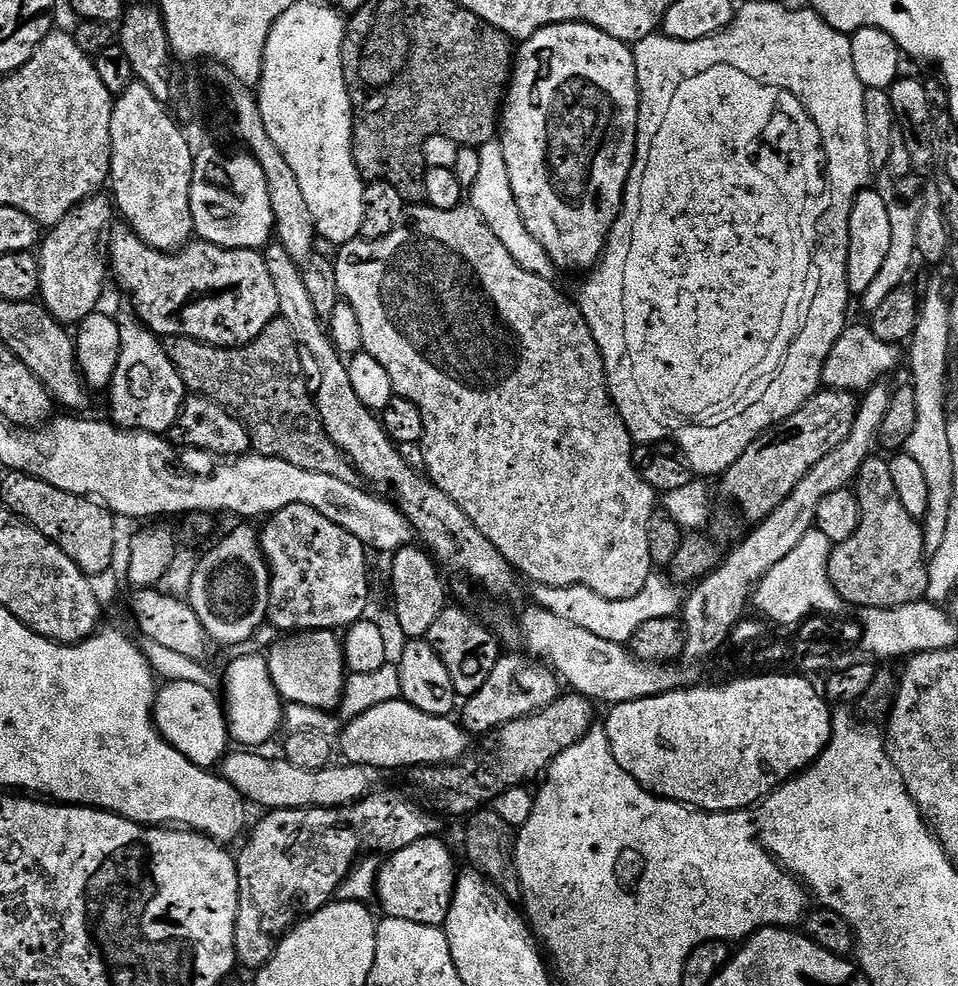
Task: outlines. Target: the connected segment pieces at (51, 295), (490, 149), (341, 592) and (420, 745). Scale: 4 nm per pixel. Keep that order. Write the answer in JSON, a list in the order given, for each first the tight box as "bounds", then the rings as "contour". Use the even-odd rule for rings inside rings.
[{"bounds":[38,195,114,326],"contour":[[[107,195],[90,196],[78,206],[74,206],[74,210],[70,210],[66,214],[66,218],[62,218],[62,222],[51,225],[38,245],[40,257],[40,294],[38,300],[59,324],[78,326],[91,312],[97,311],[101,307],[100,299],[104,296],[104,279],[109,279],[110,276],[106,241],[114,227],[112,212],[114,216],[114,204]]]},{"bounds":[470,142,558,281],"contour":[[[498,142],[479,145],[478,148],[478,178],[470,189],[470,206],[494,230],[494,238],[510,250],[514,262],[522,266],[522,270],[530,270],[530,274],[538,274],[542,278],[555,281],[558,269],[552,259],[538,246],[538,238],[526,230],[526,222],[522,222],[522,214],[518,210],[518,202],[514,198],[514,190],[510,186],[510,170],[506,170],[506,158],[502,146]]]},{"bounds":[259,504,369,634],"contour":[[[301,504],[271,513],[264,522],[259,538],[272,569],[268,620],[275,628],[284,634],[323,628],[347,630],[365,619],[369,553],[362,541],[318,510]]]},{"bounds":[338,699,469,770],"contour":[[[404,699],[388,701],[374,706],[343,725],[338,736],[338,748],[344,751],[349,764],[362,764],[369,770],[376,768],[409,768],[451,764],[459,761],[468,748],[469,733],[455,719],[447,716],[422,714]]]}]

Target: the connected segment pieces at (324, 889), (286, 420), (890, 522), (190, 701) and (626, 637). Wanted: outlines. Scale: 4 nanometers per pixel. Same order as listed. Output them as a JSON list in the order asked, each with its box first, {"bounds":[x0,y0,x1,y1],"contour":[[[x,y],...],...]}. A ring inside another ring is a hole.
[{"bounds":[234,792,444,970],"contour":[[[380,792],[375,793],[376,800],[369,799],[367,802],[357,802],[346,808],[273,808],[263,813],[264,817],[255,824],[247,837],[248,845],[236,856],[236,869],[238,870],[238,918],[234,926],[234,946],[236,947],[236,962],[242,969],[252,968],[259,970],[268,964],[268,959],[274,955],[277,946],[285,932],[296,927],[306,916],[312,916],[318,910],[322,910],[326,905],[333,903],[334,897],[339,893],[342,882],[351,874],[352,869],[356,867],[362,854],[367,848],[377,848],[383,854],[391,854],[402,850],[406,846],[414,846],[414,842],[422,842],[422,838],[431,836],[440,836],[443,833],[444,820],[443,815],[435,811],[427,812],[416,800],[411,800],[404,792]]]},{"bounds":[164,320,357,483],"contour":[[[272,320],[270,326],[266,326],[266,330],[258,334],[258,338],[254,338],[243,348],[215,348],[209,344],[199,344],[185,336],[174,336],[164,340],[164,349],[170,362],[174,362],[174,370],[178,370],[189,393],[218,402],[218,406],[222,406],[231,416],[236,416],[244,423],[255,455],[278,458],[282,462],[290,462],[290,466],[314,470],[314,474],[330,474],[330,478],[342,478],[342,482],[357,483],[356,469],[347,456],[338,450],[338,446],[330,442],[330,434],[326,434],[322,426],[316,401],[310,391],[309,377],[308,380],[304,377],[302,349],[294,338],[294,330],[290,330],[290,325],[285,320]]]},{"bounds":[828,454,929,608],"contour":[[[873,454],[866,462],[862,462],[862,470],[858,470],[854,481],[854,491],[860,503],[860,521],[858,531],[851,540],[835,545],[830,554],[828,573],[832,585],[845,605],[866,608],[897,608],[912,604],[916,600],[927,597],[929,586],[928,560],[924,551],[924,529],[921,521],[915,520],[906,511],[894,491],[894,482],[890,478],[890,466],[885,457]]]},{"bounds":[153,682,230,770],"contour":[[[195,682],[165,683],[156,693],[153,719],[160,737],[170,742],[178,754],[190,758],[194,766],[205,770],[215,769],[230,751],[225,705],[221,697],[206,686],[198,686]]]},{"bounds":[531,574,682,645],"contour":[[[653,574],[634,594],[634,598],[622,598],[611,600],[602,598],[602,594],[594,594],[586,586],[546,586],[545,584],[535,585],[531,590],[532,596],[537,605],[545,608],[550,614],[558,614],[562,622],[566,622],[569,628],[575,628],[582,632],[589,632],[606,642],[627,645],[642,622],[651,622],[653,618],[670,618],[676,616],[682,608],[682,594],[675,583],[667,575]]]}]

